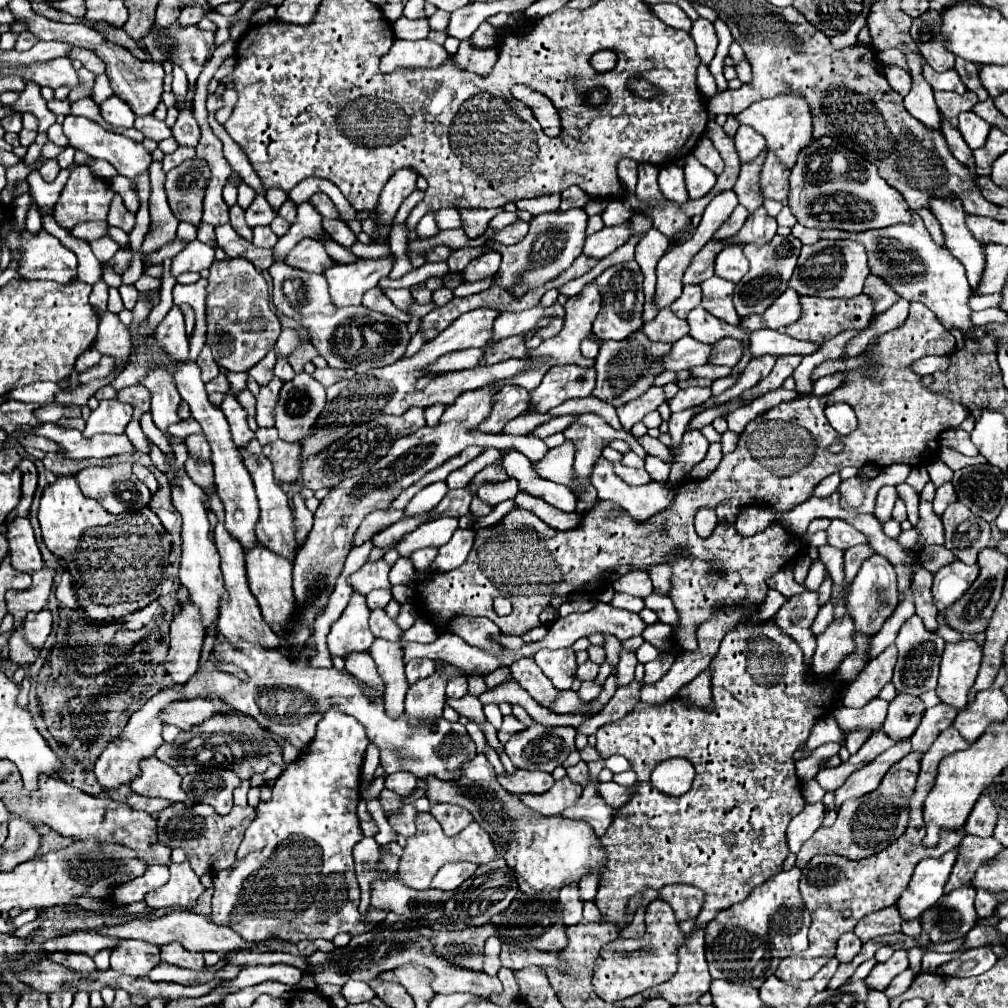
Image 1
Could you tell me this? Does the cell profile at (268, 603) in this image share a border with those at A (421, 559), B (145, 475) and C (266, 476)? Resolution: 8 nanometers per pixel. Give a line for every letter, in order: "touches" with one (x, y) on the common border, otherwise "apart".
A: apart
B: apart
C: touches (274, 552)

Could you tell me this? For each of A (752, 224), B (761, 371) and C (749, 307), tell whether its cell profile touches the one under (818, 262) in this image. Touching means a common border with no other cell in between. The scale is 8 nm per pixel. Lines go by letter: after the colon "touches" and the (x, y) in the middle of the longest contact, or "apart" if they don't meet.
A: apart
B: apart
C: touches (794, 268)

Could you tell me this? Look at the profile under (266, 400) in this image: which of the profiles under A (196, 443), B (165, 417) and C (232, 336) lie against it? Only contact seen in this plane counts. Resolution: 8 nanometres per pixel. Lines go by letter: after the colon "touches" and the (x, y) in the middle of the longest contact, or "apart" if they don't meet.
A: apart
B: apart
C: apart

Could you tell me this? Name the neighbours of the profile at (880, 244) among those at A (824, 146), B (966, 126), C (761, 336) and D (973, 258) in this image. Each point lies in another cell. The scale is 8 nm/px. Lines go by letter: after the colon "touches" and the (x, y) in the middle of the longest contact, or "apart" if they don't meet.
A: touches (855, 231)
B: apart
C: apart
D: touches (960, 263)

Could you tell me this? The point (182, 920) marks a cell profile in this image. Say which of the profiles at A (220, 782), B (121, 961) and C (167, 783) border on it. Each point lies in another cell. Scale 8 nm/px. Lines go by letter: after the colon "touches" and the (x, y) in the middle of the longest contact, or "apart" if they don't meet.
A: apart
B: touches (141, 940)
C: apart

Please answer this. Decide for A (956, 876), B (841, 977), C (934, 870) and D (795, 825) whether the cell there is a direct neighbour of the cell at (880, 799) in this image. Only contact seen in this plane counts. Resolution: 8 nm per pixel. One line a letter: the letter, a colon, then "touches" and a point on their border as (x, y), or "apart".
A: apart
B: apart
C: apart
D: touches (807, 839)

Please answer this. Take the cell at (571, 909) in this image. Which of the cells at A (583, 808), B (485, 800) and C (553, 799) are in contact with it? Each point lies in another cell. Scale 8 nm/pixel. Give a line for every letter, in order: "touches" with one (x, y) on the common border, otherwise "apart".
A: apart
B: touches (568, 883)
C: apart

